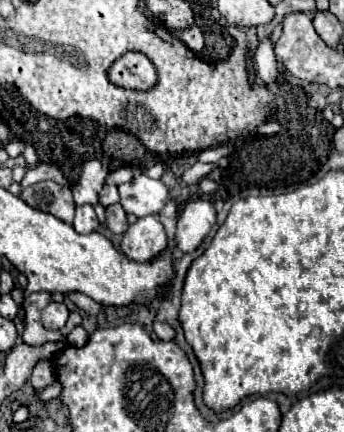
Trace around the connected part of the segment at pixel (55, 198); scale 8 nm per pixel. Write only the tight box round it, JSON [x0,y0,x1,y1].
[21,181,75,223]

